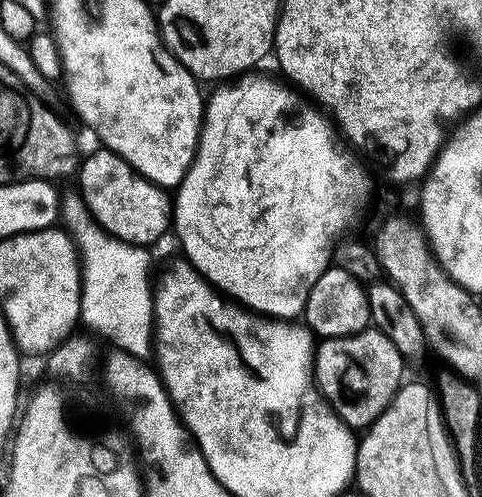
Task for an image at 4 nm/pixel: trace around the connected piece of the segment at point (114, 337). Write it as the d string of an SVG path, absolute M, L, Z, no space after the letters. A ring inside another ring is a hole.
M73 192L74 194L63 193L60 198L60 222L63 227L68 231L71 238L74 240L74 245L77 246L80 255L80 265L82 268L82 312L80 315L81 325L84 327L91 326L96 333L102 338L107 338L108 341L114 345L113 349L115 351L121 352L123 354L131 354L135 360L146 360L149 359L152 354L152 347L154 345L154 286L152 285L152 278L150 282L150 266L152 266L152 259L150 257L150 252L147 247L144 246L133 246L128 244L124 240L119 238L113 238L111 234L105 230L102 226L98 225L93 218L90 217L89 213L84 209L84 203L82 200L81 193Z

